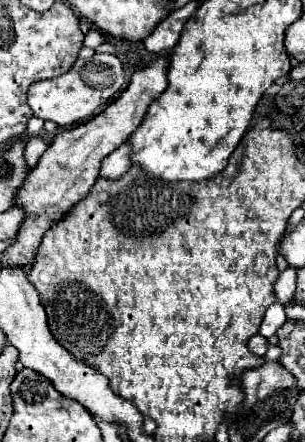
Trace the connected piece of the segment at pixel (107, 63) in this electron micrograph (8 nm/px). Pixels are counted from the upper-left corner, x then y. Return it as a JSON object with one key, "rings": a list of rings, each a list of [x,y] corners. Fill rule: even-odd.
{"rings":[[[94,54],[88,60],[76,60],[74,66],[52,80],[38,80],[28,90],[28,104],[34,116],[42,120],[52,120],[58,126],[72,126],[94,116],[96,110],[110,104],[122,90],[124,84],[124,68],[118,56],[114,54]]]}

